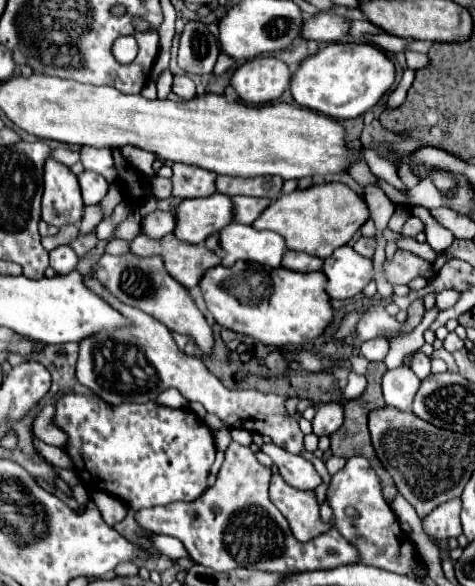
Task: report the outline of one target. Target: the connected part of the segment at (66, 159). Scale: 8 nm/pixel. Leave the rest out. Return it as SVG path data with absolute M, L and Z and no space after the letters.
M55 149L53 151L53 157L65 165L75 165L79 159L81 159L81 153L79 151L71 151L71 149Z

